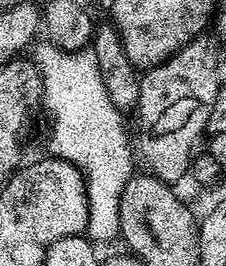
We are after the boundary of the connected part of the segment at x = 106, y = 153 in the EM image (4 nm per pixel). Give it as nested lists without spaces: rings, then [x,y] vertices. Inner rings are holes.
[[[38,40],[33,43],[33,50],[32,61],[42,78],[44,106],[50,109],[50,118],[54,121],[50,126],[49,153],[77,168],[85,181],[90,213],[86,234],[90,241],[110,242],[119,237],[121,228],[118,180],[129,181],[136,170],[132,138],[126,135],[126,126],[122,123],[123,111],[114,107],[104,88],[93,49],[61,50],[49,40]]]

